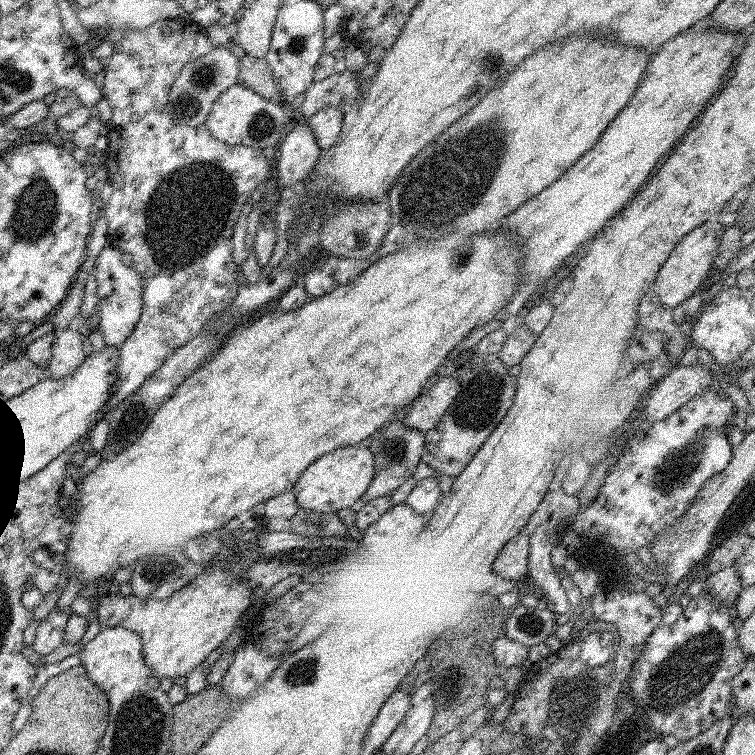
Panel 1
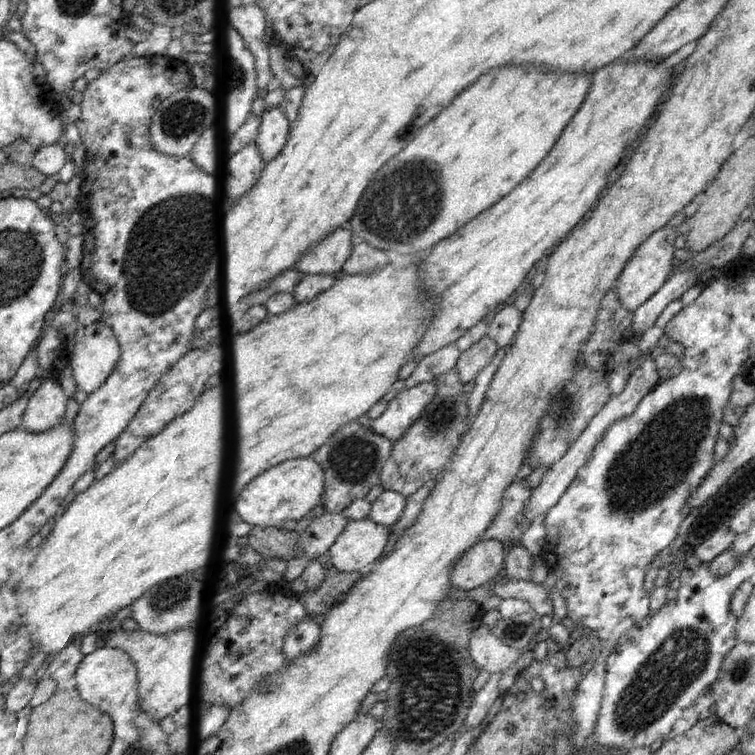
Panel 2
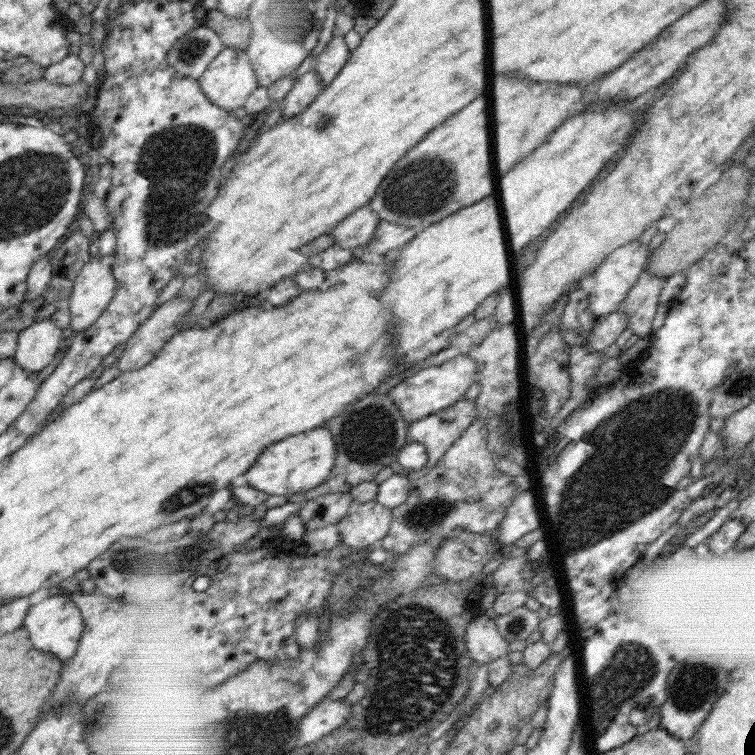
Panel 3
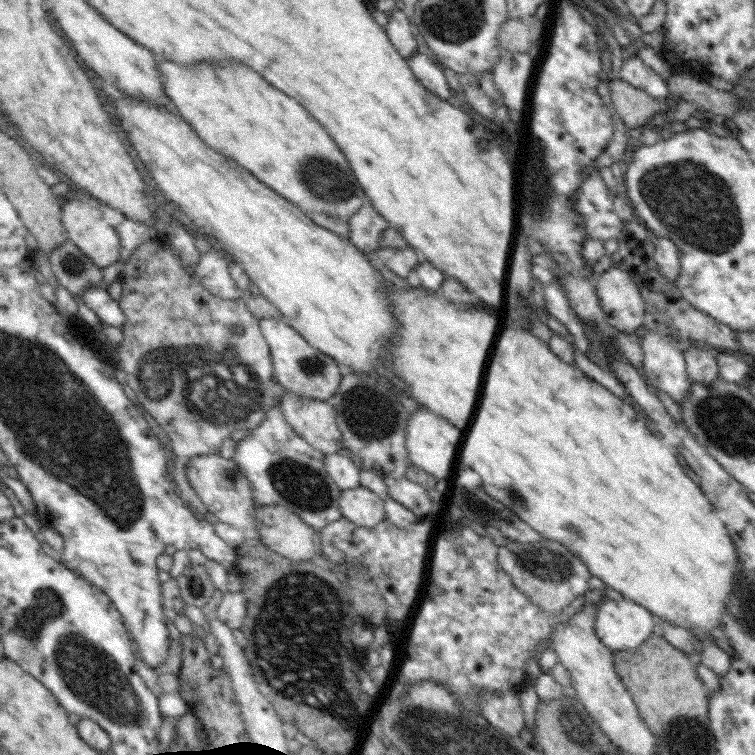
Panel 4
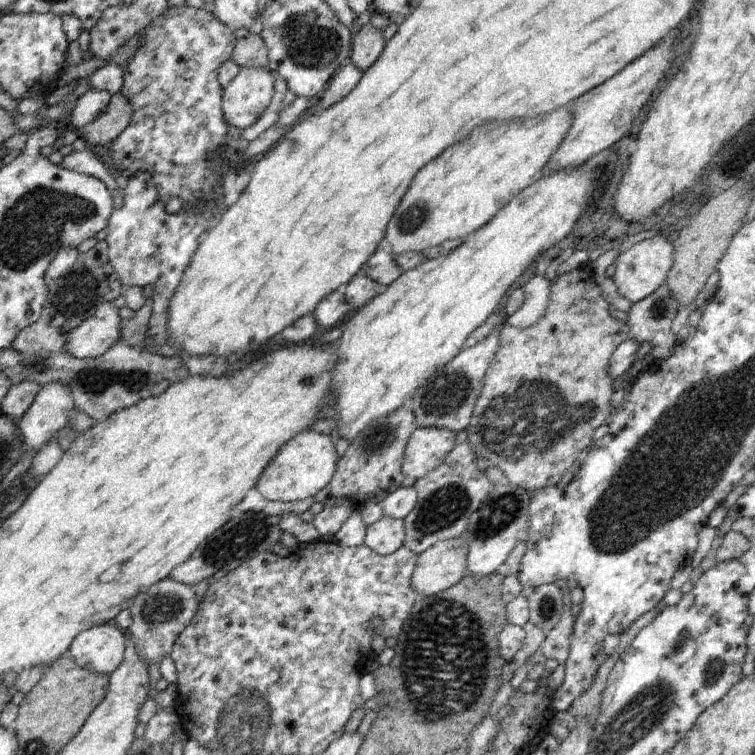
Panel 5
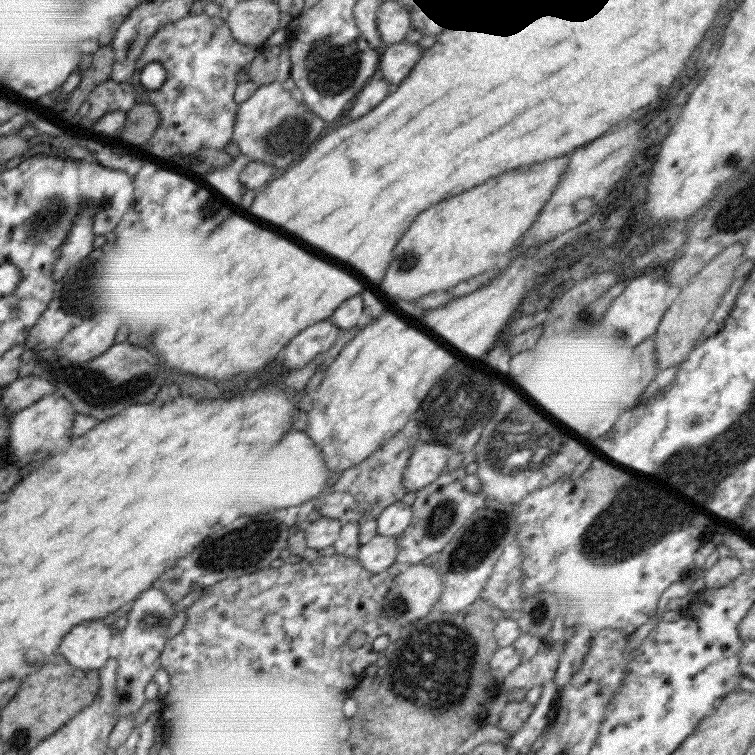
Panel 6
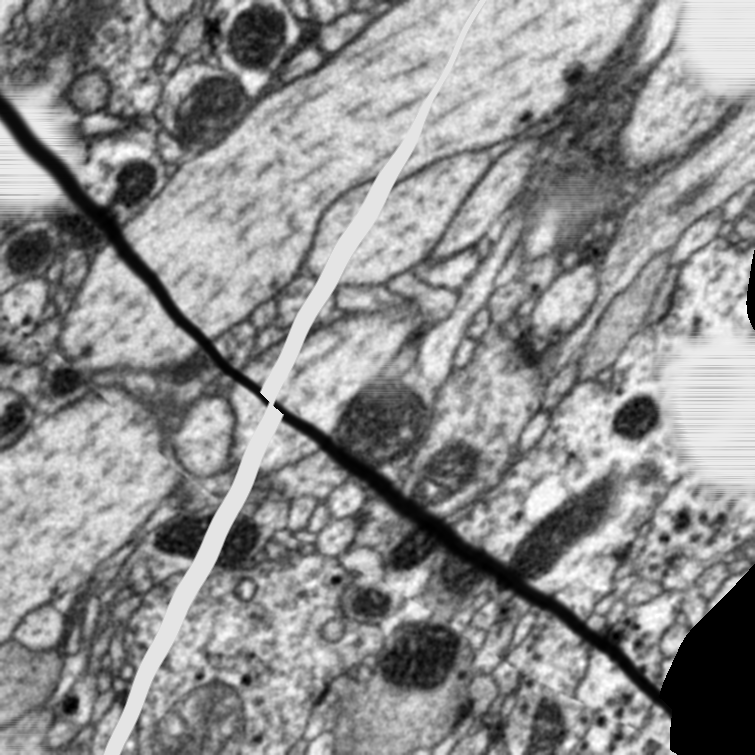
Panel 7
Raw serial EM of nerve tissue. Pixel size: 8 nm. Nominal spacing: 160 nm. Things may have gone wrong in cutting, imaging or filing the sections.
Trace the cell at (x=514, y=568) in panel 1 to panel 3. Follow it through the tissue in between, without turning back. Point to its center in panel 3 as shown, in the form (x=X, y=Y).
(x=462, y=557)

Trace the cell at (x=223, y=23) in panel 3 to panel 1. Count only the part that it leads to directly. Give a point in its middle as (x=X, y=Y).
(x=255, y=74)

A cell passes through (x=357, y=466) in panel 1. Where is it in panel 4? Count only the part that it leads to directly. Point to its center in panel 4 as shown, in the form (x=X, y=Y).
(x=435, y=447)

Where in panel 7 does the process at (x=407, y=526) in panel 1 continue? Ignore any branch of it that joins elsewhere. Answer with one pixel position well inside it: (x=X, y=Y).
(x=333, y=538)

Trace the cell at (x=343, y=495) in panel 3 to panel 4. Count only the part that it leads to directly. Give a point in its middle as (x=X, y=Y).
(x=406, y=493)

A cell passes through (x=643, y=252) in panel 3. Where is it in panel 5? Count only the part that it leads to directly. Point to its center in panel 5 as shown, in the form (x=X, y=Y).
(x=641, y=270)

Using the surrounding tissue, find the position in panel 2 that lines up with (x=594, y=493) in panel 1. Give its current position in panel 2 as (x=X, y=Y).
(x=568, y=498)

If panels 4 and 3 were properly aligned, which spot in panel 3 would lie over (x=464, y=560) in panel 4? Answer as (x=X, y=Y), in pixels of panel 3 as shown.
(x=214, y=574)

